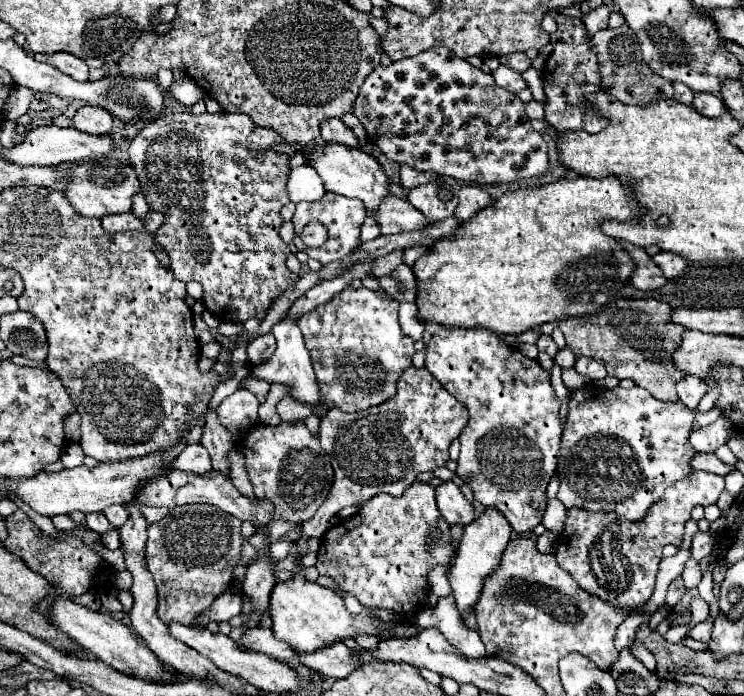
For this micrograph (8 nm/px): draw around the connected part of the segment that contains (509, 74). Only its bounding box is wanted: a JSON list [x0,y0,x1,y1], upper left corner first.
[492,66,528,92]

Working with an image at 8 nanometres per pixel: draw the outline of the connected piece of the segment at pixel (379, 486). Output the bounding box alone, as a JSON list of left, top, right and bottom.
[304,366,468,538]

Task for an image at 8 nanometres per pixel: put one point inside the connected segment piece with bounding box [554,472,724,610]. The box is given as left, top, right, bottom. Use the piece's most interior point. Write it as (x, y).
(617, 560)

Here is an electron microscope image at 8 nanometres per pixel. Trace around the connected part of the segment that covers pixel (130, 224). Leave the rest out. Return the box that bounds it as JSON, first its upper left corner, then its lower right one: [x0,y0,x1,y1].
[102,212,142,234]

